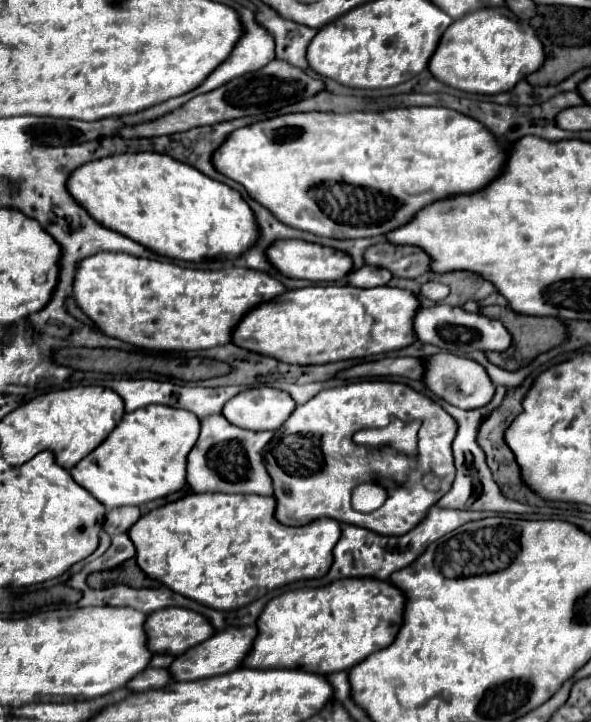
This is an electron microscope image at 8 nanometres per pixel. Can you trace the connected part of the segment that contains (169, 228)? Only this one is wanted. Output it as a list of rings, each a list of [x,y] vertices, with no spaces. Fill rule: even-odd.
[[[137,152],[137,154],[115,154],[89,164],[83,164],[69,178],[69,192],[81,206],[85,206],[97,222],[105,222],[111,230],[143,244],[145,248],[175,260],[201,262],[219,260],[233,262],[251,250],[259,240],[259,226],[253,218],[253,210],[243,196],[223,182],[217,182],[197,168],[183,164],[167,154],[159,152]]]

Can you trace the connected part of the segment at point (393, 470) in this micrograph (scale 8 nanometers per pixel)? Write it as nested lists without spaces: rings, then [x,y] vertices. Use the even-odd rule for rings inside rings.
[[[360,379],[323,390],[307,404],[297,406],[289,416],[289,422],[285,422],[265,446],[263,458],[277,498],[275,516],[281,524],[289,526],[305,526],[317,518],[329,516],[339,522],[353,522],[377,530],[377,534],[401,536],[417,526],[427,516],[429,508],[451,490],[455,480],[451,442],[455,434],[457,422],[449,418],[439,404],[407,384]],[[391,416],[397,416],[399,420],[421,420],[416,457],[405,456],[391,448],[370,449],[351,440],[359,430],[387,426]],[[373,477],[390,478],[399,486],[388,490],[387,500],[381,508],[369,514],[353,510],[353,488]]]

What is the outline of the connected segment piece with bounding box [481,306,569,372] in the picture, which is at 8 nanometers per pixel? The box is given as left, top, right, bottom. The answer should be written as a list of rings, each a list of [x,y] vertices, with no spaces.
[[[485,306],[481,308],[481,314],[489,316],[489,318],[497,318],[513,336],[513,348],[509,348],[507,352],[503,354],[489,354],[489,360],[493,364],[497,364],[499,368],[505,368],[505,370],[521,370],[523,366],[531,364],[539,354],[555,348],[555,346],[561,346],[569,334],[567,334],[567,326],[555,318],[537,318],[537,316],[523,316],[523,314],[517,314],[513,312],[511,308],[505,308],[505,306]]]

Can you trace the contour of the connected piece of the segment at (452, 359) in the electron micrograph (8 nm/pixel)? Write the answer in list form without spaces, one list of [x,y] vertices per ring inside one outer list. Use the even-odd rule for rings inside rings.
[[[447,352],[429,356],[429,374],[425,374],[423,382],[435,396],[439,396],[439,398],[447,400],[449,404],[459,406],[463,410],[483,408],[495,396],[495,384],[491,382],[487,370],[481,364],[477,364],[475,360],[469,360],[469,358],[447,354]]]

